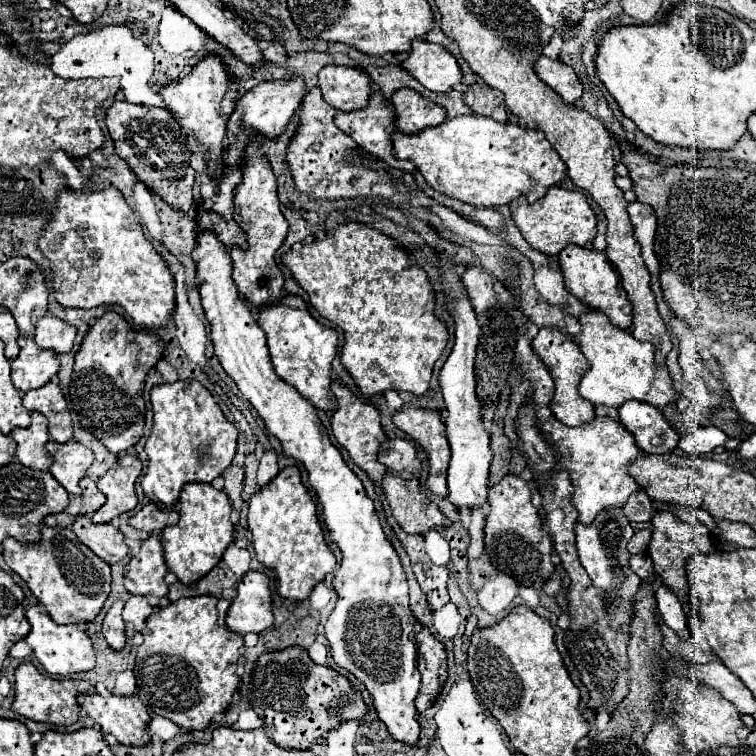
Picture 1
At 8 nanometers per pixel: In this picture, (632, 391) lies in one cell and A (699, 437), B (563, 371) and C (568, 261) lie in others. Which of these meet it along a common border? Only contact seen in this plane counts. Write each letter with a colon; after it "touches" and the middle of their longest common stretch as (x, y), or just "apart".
A: apart
B: touches (584, 373)
C: touches (608, 319)

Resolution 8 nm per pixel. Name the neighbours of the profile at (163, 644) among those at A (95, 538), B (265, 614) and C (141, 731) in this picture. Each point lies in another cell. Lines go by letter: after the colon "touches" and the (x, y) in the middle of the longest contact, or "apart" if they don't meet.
A: apart
B: touches (227, 625)
C: touches (144, 703)

